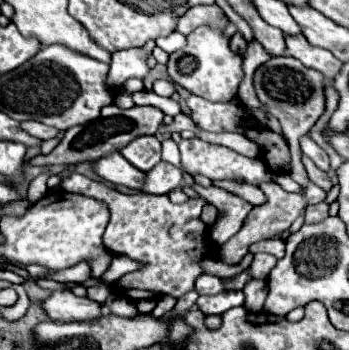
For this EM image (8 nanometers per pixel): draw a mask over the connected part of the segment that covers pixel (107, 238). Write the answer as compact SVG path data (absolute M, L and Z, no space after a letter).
M70 174L62 180L62 190L78 192L86 196L94 196L108 204L110 222L104 232L104 244L114 254L124 254L128 258L140 260L146 264L140 272L130 272L114 282L114 288L130 298L158 298L162 294L170 294L174 298L184 296L194 288L194 280L202 274L198 260L206 256L212 248L208 248L208 238L188 238L190 232L196 236L206 234L206 224L200 220L200 212L206 200L190 198L184 204L172 204L168 196L154 194L122 194L104 182L90 180L82 174Z

